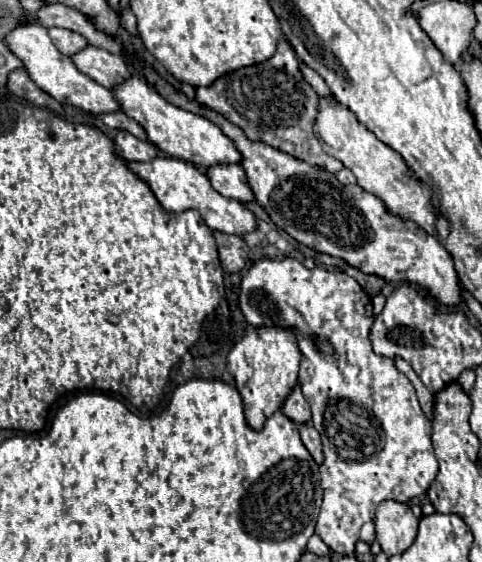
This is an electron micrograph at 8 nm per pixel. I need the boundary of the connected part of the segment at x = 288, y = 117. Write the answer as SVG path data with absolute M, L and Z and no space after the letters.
M281 40L281 70L275 68L271 60L235 70L221 76L211 86L199 88L197 100L203 106L225 116L231 124L239 126L253 142L265 142L297 160L327 168L327 172L331 174L337 174L343 168L337 158L323 152L319 140L313 134L313 122L317 116L317 94L303 80L297 54L287 40Z

